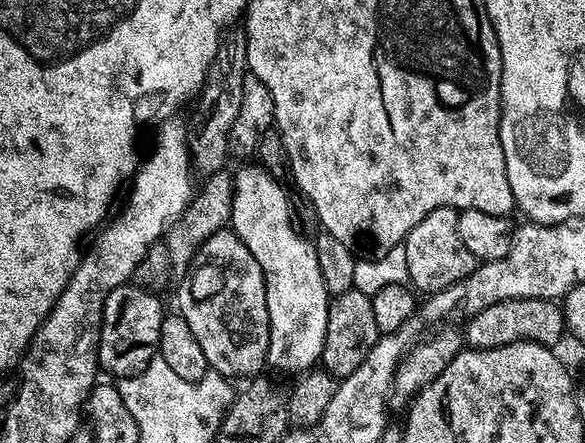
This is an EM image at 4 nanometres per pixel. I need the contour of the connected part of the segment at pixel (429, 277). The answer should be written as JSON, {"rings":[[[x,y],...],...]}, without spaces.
{"rings":[[[452,206],[434,208],[430,216],[426,216],[403,240],[406,250],[406,265],[409,268],[408,282],[421,295],[431,296],[466,280],[470,272],[474,272],[478,260],[462,244],[462,236],[458,236],[458,211]]]}

